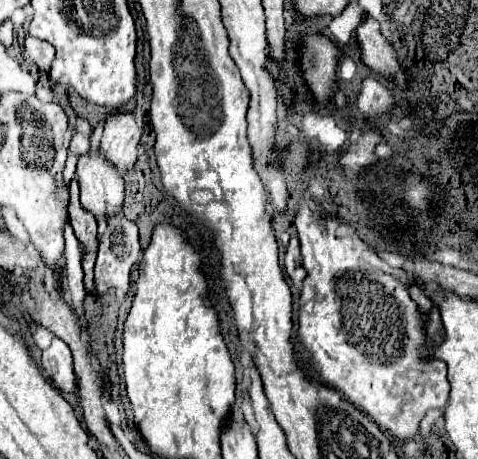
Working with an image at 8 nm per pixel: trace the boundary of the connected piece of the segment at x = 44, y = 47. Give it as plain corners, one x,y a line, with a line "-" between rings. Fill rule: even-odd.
27,34
25,38
25,50
31,54
33,62
41,68
41,70
49,70
51,68
51,62
53,62
53,56
55,56
55,50
51,44
43,42
43,40
37,40
33,36

